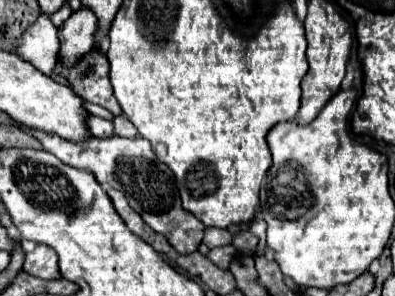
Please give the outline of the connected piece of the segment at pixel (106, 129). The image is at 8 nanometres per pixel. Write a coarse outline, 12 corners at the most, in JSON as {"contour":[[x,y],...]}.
{"contour":[[88,115],[86,125],[96,137],[114,135],[112,121]]}

